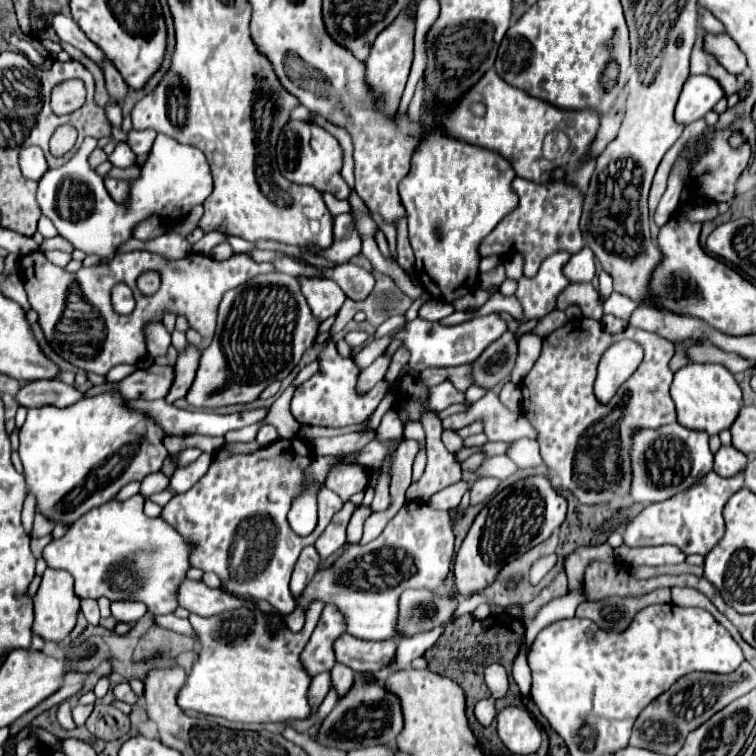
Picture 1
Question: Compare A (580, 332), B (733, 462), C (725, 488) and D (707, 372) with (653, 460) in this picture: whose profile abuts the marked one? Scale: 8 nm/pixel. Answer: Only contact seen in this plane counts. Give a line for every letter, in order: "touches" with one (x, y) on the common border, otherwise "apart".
A: touches (630, 443)
B: touches (713, 461)
C: touches (682, 491)
D: touches (693, 428)

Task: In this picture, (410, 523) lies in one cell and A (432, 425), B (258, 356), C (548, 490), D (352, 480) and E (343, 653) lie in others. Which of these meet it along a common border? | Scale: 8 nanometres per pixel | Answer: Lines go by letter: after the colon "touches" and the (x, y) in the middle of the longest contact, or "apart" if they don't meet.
A: touches (417, 501)
B: apart
C: touches (452, 564)
D: apart
E: touches (368, 639)

